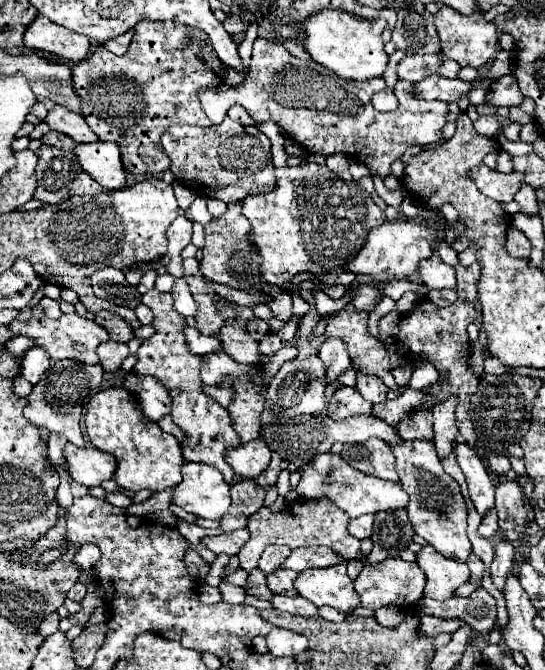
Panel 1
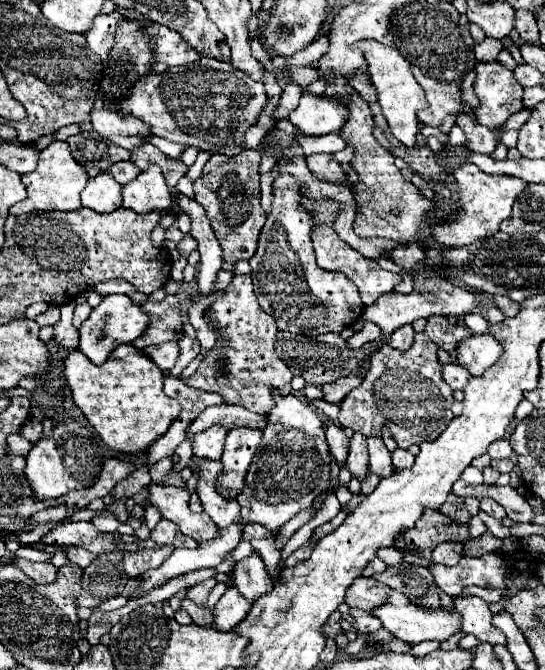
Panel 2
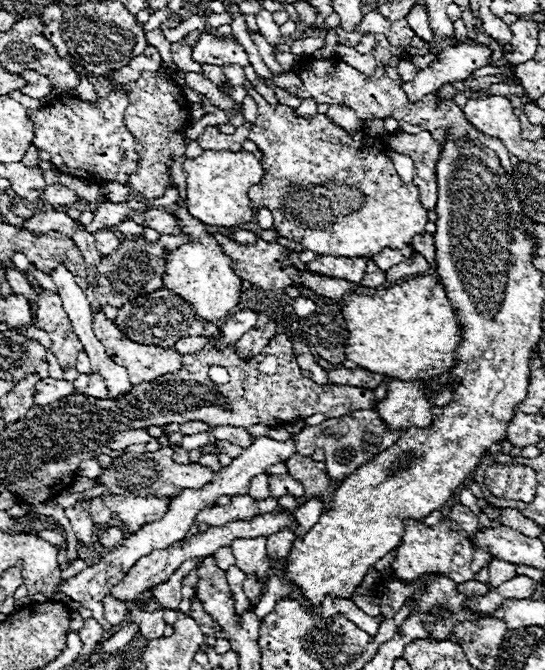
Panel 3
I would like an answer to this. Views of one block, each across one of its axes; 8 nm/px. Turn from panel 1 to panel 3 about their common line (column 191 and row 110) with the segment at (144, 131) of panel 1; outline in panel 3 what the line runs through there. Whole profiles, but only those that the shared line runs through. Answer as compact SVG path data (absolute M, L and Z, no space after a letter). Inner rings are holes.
M114 90L108 96L98 98L96 102L84 102L76 96L54 98L50 104L46 104L38 110L28 110L28 116L36 124L34 146L38 146L40 150L46 150L52 156L50 162L54 164L54 168L62 174L82 178L90 184L104 184L104 182L128 184L128 176L138 170L140 158L134 152L134 138L122 122L122 114L124 114L126 106L128 106L128 92L124 92L124 90Z

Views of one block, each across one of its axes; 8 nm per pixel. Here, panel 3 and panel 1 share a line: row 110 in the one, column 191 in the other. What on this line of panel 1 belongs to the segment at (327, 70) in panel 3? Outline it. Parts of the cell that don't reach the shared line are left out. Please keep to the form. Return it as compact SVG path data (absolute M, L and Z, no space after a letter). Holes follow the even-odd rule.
M150 290L142 296L142 304L152 308L154 320L154 334L148 340L142 340L142 346L136 352L136 374L150 374L156 376L168 390L178 390L178 394L172 400L172 420L174 424L184 432L182 440L182 454L188 462L204 462L214 466L222 472L228 486L238 484L244 480L242 476L236 476L232 468L228 468L228 462L224 460L224 452L228 448L240 446L240 436L236 436L232 428L230 414L224 406L220 406L214 398L202 392L202 380L200 380L200 356L194 356L188 352L186 338L182 334L184 318L174 310L172 306L172 294L164 294L158 290Z

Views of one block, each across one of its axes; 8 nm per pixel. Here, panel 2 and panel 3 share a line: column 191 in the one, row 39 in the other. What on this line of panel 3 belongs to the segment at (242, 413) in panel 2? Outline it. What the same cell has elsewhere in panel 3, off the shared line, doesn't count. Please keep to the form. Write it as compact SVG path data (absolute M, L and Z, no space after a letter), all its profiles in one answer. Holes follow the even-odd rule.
M420 4L412 6L412 10L410 10L410 14L408 14L406 18L408 18L410 28L412 28L422 40L426 40L426 42L432 42L432 40L434 40L434 32L432 32L432 28L430 28L430 24L428 24L428 14L426 14L426 8L424 8L424 6L420 6Z

